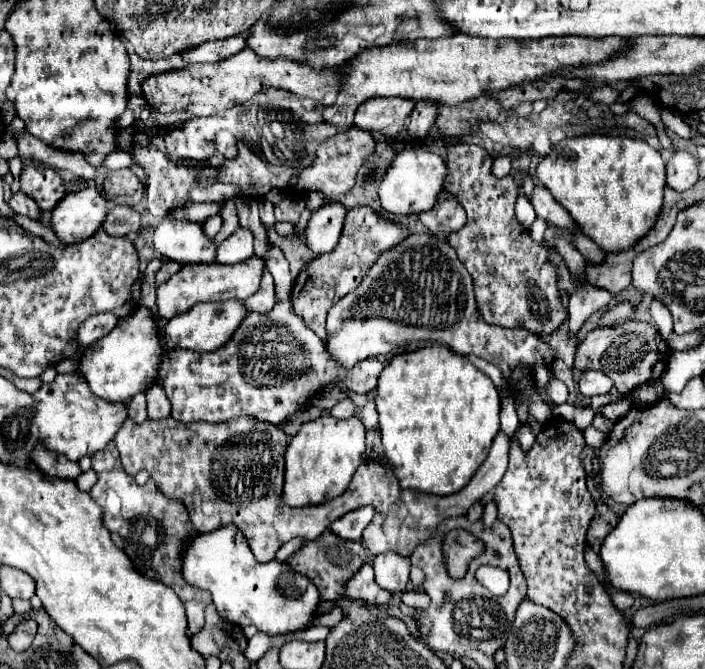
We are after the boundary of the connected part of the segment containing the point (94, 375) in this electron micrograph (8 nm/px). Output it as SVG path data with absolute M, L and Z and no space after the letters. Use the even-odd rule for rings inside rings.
M140 306L128 318L122 318L112 334L86 348L86 354L80 362L80 372L86 376L86 382L96 396L110 402L126 402L134 394L146 392L148 386L156 382L162 352L164 350L160 346L158 326L154 322L152 310Z

